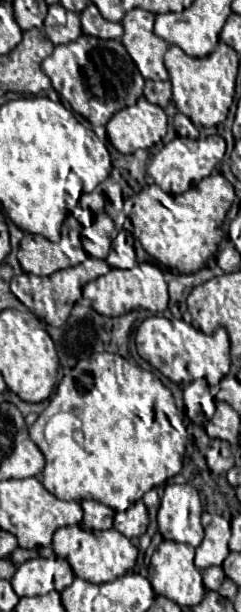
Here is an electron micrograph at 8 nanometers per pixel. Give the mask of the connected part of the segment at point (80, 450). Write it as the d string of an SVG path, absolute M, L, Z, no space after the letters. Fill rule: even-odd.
M93 353L89 359L79 361L69 375L65 375L49 403L49 407L39 415L39 419L29 427L31 439L37 443L41 453L45 455L45 469L41 473L41 483L49 493L63 501L85 501L97 499L99 503L125 511L135 501L139 501L149 489L167 483L175 477L183 467L185 443L187 439L183 416L178 411L173 395L151 371L145 371L137 365L127 363L123 357L113 353ZM61 411L75 413L83 423L83 445L76 442L47 443L43 437L45 423Z

